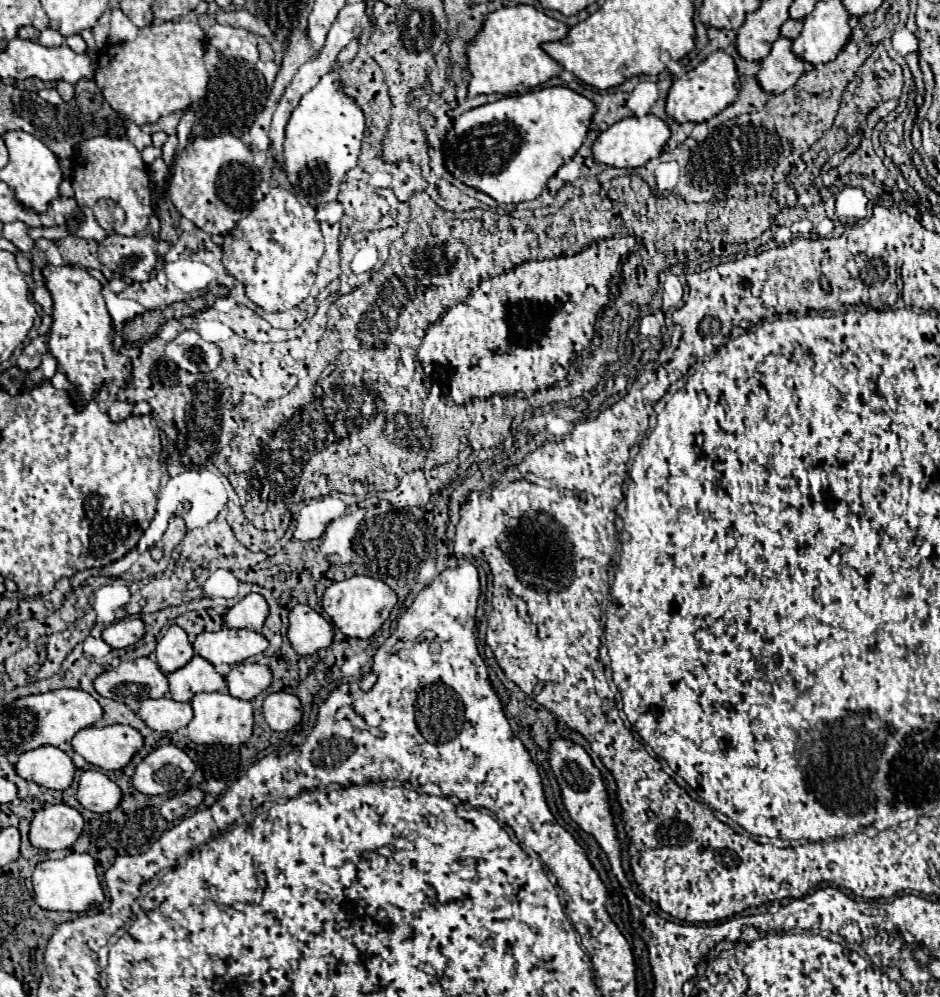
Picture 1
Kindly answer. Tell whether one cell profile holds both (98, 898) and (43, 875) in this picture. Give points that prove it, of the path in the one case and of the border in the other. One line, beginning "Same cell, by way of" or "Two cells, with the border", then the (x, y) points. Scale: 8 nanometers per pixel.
Same cell, by way of (72, 880)

